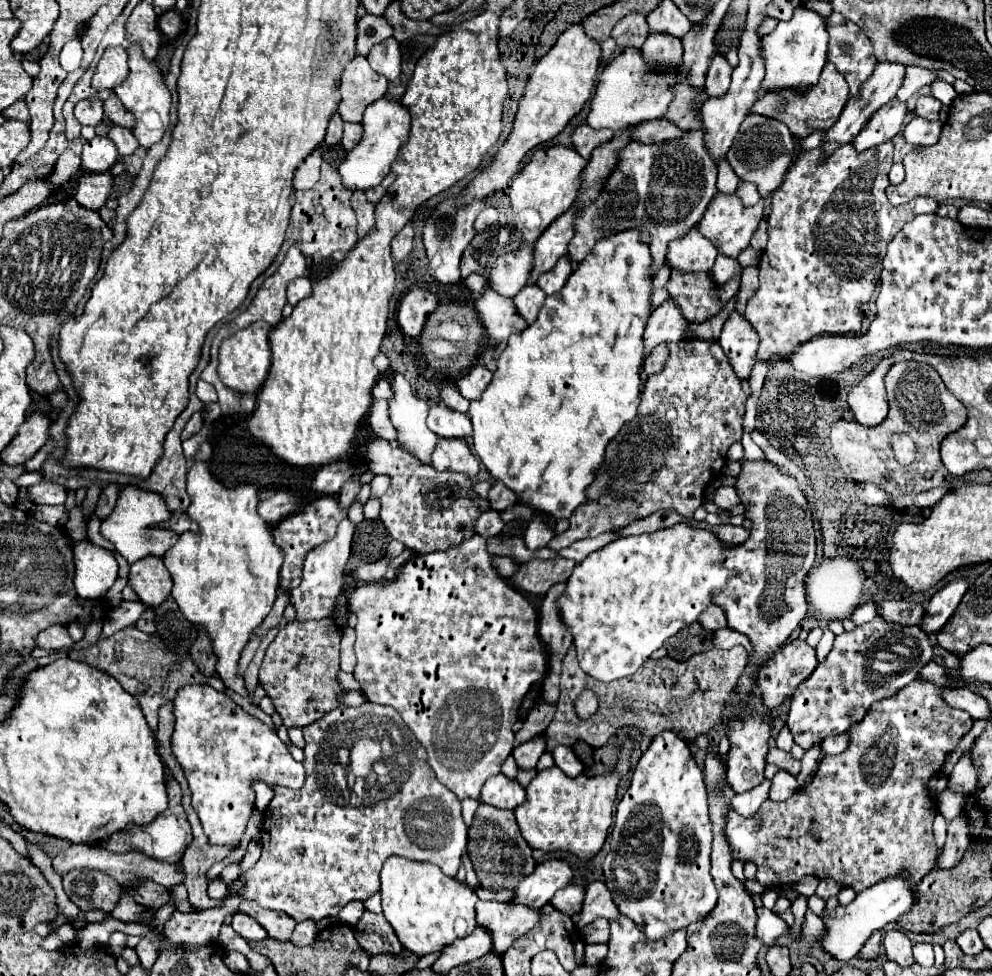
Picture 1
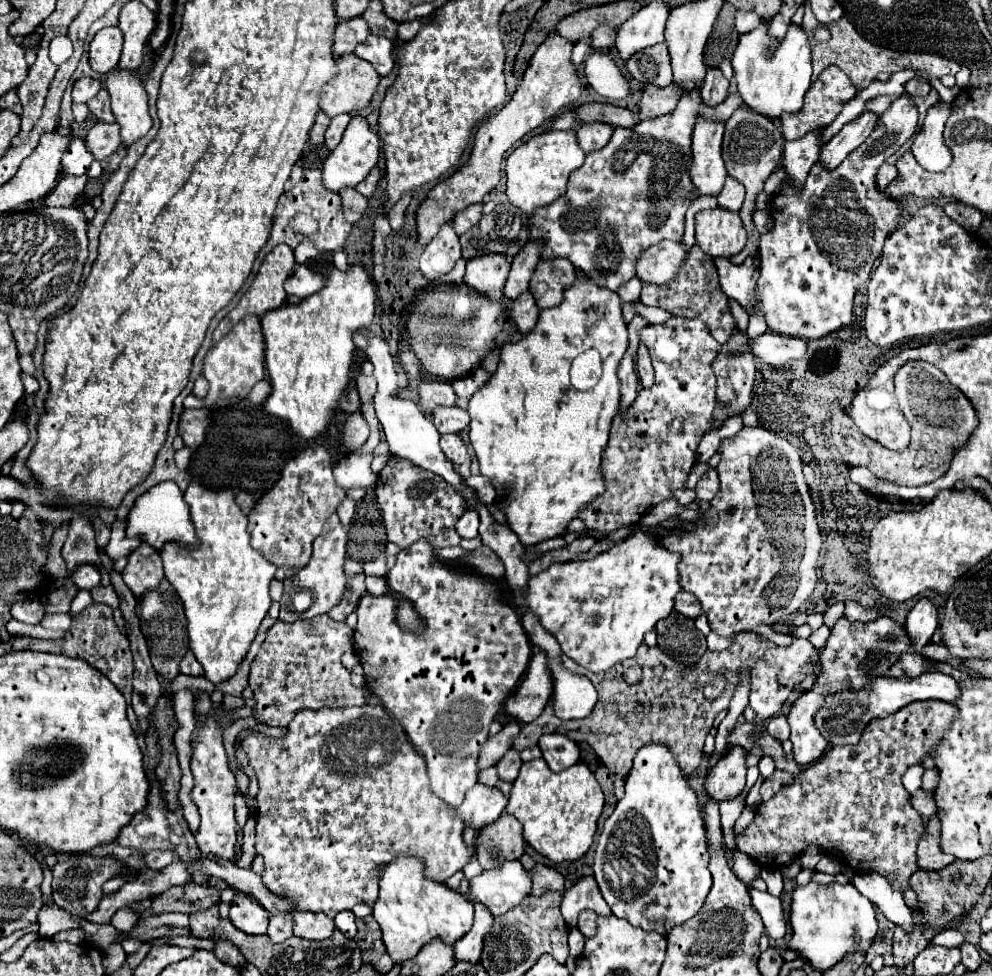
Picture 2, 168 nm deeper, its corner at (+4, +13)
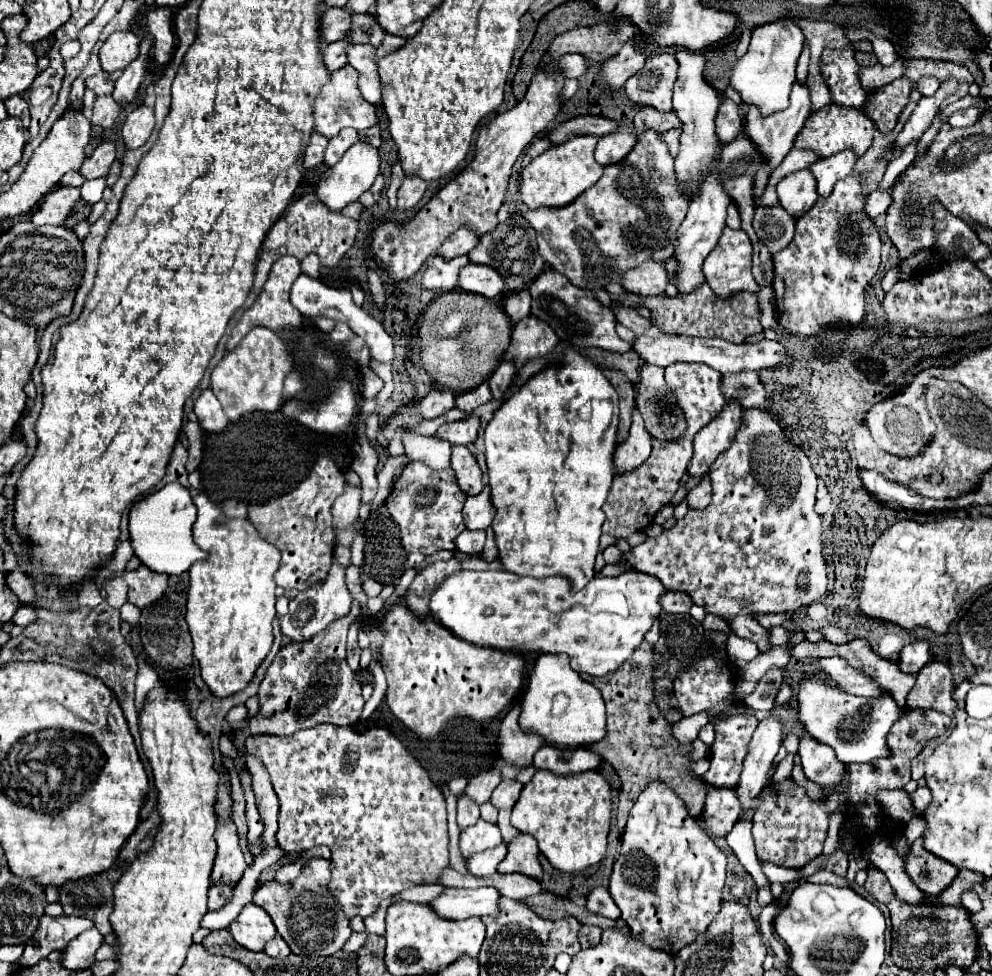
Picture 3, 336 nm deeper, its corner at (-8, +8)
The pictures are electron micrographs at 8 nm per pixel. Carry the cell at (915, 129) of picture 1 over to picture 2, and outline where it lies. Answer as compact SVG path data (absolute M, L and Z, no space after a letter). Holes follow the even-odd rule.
M948 103L932 105L926 111L922 131L912 141L912 153L916 161L928 171L944 171L952 163L952 151L944 145L944 123L950 115Z

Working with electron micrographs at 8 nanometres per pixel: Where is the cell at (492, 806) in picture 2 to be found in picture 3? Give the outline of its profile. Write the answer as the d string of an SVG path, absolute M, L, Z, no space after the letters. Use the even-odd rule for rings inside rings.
M478 820L476 826L470 826L460 834L460 854L462 860L468 862L468 858L476 852L490 850L502 842L500 830L496 824L488 824L484 820Z

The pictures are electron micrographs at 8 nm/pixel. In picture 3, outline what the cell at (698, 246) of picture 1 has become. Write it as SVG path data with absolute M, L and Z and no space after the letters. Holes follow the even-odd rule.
M652 260L636 266L634 270L626 270L622 278L622 288L638 296L658 296L666 290L666 284L668 278L664 264Z

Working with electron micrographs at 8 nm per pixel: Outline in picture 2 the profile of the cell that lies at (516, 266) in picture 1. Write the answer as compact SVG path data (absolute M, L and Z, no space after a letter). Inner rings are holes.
M490 253L488 257L474 257L466 265L464 281L478 293L498 297L504 289L504 281L508 279L508 269L510 261L508 257L500 257L500 253Z

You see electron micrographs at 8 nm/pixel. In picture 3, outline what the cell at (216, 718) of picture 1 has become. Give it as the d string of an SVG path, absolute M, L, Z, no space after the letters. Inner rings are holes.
M218 820L214 840L218 844L218 852L216 852L216 862L212 868L212 884L222 882L222 884L236 886L246 870L246 862L238 846L238 834L236 834L234 822Z

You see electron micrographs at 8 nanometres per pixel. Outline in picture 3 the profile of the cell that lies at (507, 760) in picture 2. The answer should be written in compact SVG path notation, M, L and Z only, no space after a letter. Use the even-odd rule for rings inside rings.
M504 780L498 784L498 788L492 792L490 796L490 802L494 808L498 810L512 810L516 800L518 800L518 794L522 790L522 784L518 784L516 780Z

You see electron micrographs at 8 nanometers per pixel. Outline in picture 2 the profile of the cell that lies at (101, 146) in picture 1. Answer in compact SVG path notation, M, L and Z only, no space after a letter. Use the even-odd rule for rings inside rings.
M74 137L68 147L68 153L64 153L64 157L62 157L62 171L68 175L82 175L88 171L92 161L94 161L94 157L86 145L86 139Z

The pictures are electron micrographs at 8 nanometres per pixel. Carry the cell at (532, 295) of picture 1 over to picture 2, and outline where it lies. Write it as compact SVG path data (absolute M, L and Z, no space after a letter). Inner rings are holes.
M524 291L516 301L514 301L514 309L512 309L512 319L518 325L520 333L528 333L538 319L540 309L536 309L536 299L532 297L530 291Z

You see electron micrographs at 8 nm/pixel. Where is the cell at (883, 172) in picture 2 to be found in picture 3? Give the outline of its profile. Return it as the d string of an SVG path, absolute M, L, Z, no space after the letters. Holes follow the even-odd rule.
M874 190L874 192L868 196L866 204L864 204L864 212L868 214L870 220L874 220L876 216L880 216L880 214L886 212L886 208L890 206L890 202L892 202L890 190Z

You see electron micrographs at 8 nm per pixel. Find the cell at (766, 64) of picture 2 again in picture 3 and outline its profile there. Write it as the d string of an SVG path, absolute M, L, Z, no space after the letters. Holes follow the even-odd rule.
M794 84L792 88L792 94L790 94L790 106L782 112L776 112L776 114L770 114L766 118L760 116L760 112L756 110L756 106L750 106L748 108L748 114L746 114L746 124L744 124L744 134L748 136L748 140L758 148L758 152L762 154L764 158L764 164L762 168L756 172L754 176L754 198L762 198L764 190L768 188L768 180L772 176L772 172L782 164L782 160L788 156L788 152L792 150L794 146L794 138L798 136L798 132L802 130L806 118L810 114L810 92L808 92L808 86L806 84Z

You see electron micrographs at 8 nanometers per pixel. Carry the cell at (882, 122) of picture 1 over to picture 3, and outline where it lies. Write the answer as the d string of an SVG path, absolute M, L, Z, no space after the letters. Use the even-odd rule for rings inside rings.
M844 150L840 154L834 154L830 158L822 158L808 166L812 176L816 178L816 190L820 196L828 198L828 194L834 190L834 184L842 178L846 178L852 172L852 166L856 164L856 154L852 150Z

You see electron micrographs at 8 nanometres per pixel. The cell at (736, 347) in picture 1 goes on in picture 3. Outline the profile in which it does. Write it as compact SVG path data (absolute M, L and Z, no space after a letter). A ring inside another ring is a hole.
M738 402L728 404L708 426L704 426L704 430L700 430L700 434L696 434L694 456L688 464L690 476L706 474L716 456L732 444L742 422L742 410L744 408Z

